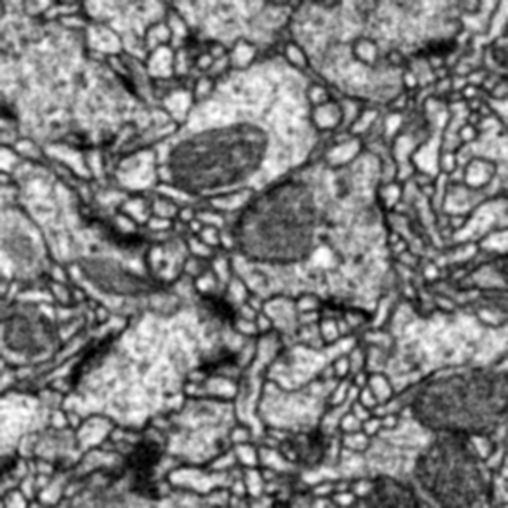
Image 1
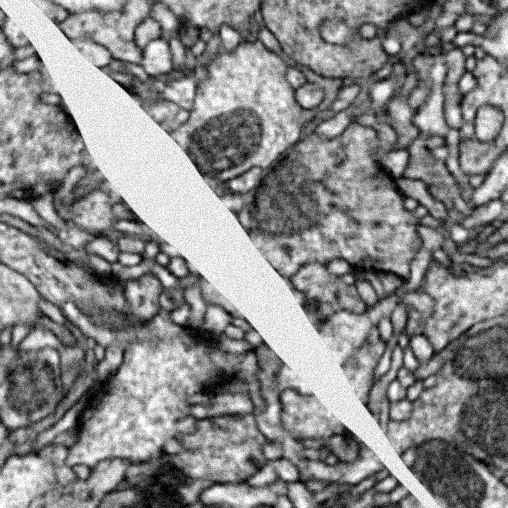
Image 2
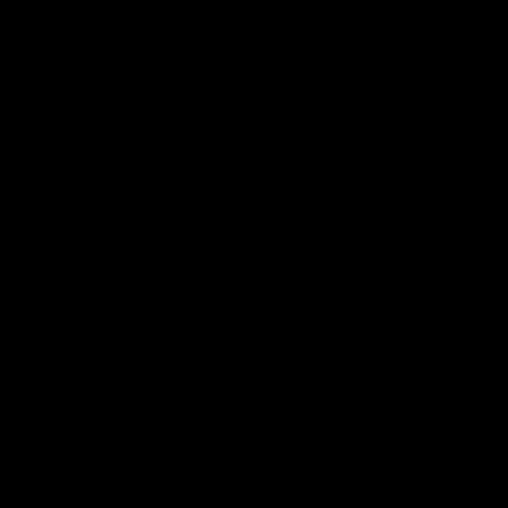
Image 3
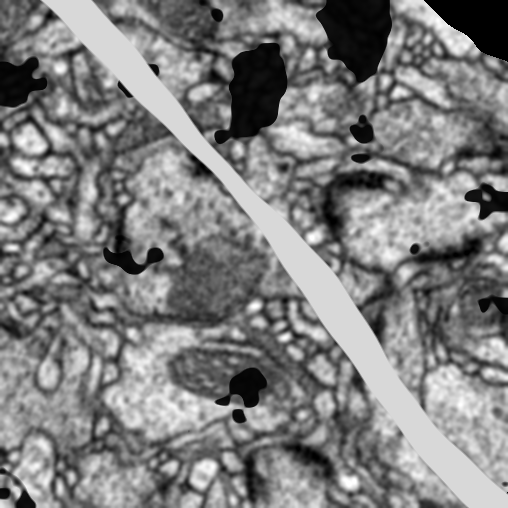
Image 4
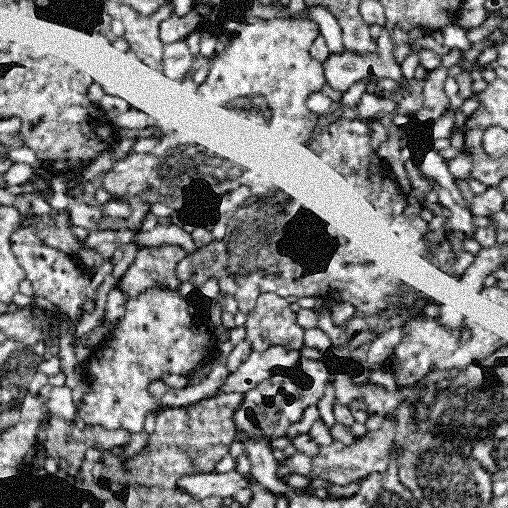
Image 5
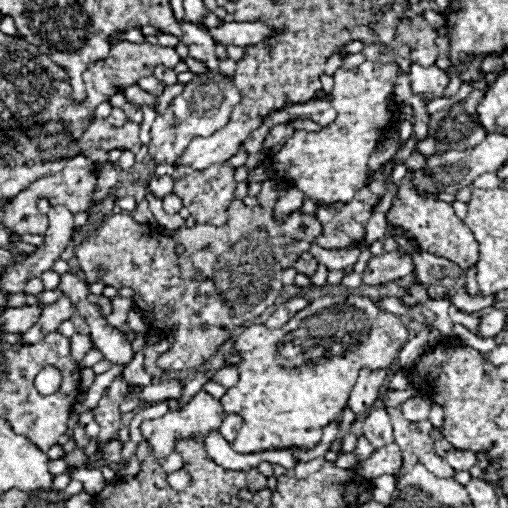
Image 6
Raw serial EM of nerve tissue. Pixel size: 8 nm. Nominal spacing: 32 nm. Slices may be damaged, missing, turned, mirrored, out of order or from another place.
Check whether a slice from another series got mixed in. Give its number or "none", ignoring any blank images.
none

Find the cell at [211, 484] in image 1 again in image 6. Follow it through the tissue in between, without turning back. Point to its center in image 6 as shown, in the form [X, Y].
[254, 31]

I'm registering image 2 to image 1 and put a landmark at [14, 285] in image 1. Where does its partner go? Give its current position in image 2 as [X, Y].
[17, 332]

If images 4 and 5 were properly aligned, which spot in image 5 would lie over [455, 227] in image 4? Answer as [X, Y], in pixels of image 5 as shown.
[109, 380]

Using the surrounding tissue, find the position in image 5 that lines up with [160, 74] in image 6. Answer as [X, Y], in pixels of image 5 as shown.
[311, 445]

